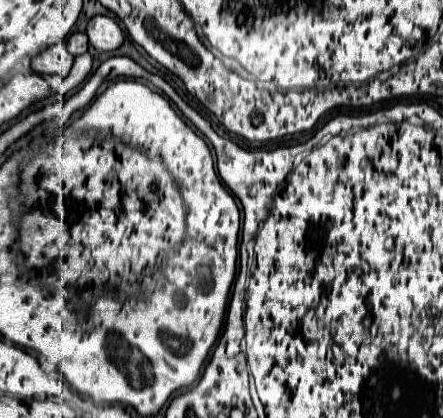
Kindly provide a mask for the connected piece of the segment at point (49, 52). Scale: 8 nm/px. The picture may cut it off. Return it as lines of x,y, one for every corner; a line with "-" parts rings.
57,43
43,49
31,61
31,69
35,73
57,73
59,77
67,75
71,65
73,65
73,55
67,51
65,43

